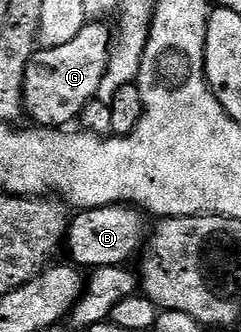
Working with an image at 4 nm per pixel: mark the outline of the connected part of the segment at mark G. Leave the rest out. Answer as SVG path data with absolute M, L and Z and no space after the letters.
M88 22L87 26L65 45L57 49L48 47L36 50L27 66L23 82L23 105L28 116L36 119L43 129L63 129L71 123L87 106L96 102L101 81L111 64L113 31L103 23Z

